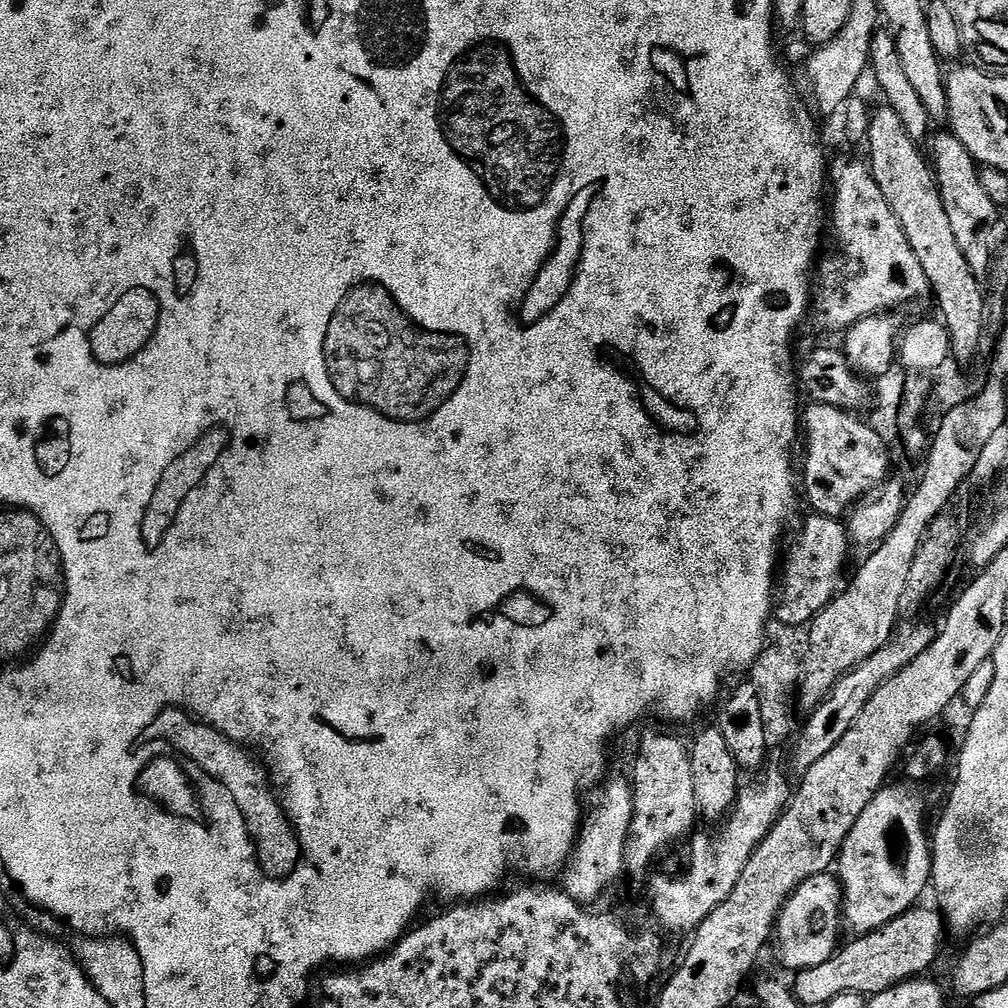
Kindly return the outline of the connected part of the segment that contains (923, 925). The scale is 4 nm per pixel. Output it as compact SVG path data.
M909 910L895 916L889 924L857 935L844 949L833 951L832 957L813 968L805 968L794 985L796 999L805 1004L823 1005L830 997L843 992L875 994L892 988L903 980L920 978L936 960L936 952L932 943L936 940L936 932L932 924L917 910Z

